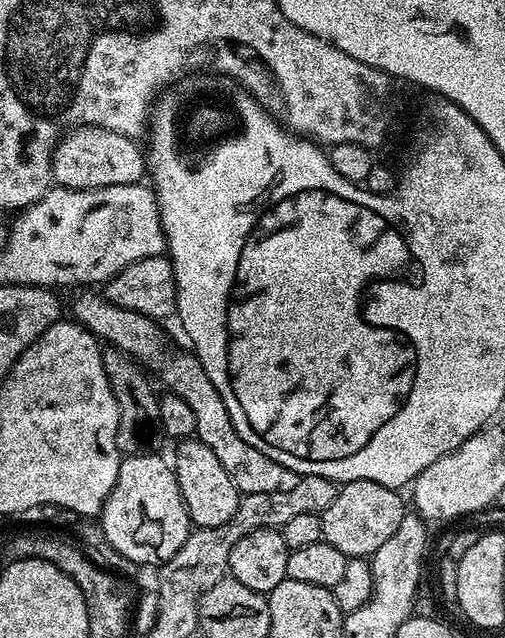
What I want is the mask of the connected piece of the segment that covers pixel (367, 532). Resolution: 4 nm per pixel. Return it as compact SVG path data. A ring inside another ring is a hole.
M345 481L339 486L342 491L340 499L334 499L334 507L330 507L330 513L325 513L328 517L328 523L321 523L321 535L323 541L330 543L330 547L338 547L338 551L342 551L342 555L347 557L363 557L365 559L371 558L372 554L378 551L378 547L382 547L382 543L386 543L386 539L390 539L390 535L394 535L394 531L398 531L398 523L402 523L406 512L404 501L400 498L401 494L397 490L386 487L377 481ZM374 491L378 491L378 497L382 495L382 515L372 511L360 511L364 509L368 499L368 507L380 507L374 505L374 501L370 503L370 499L376 499Z

